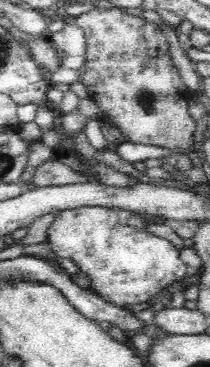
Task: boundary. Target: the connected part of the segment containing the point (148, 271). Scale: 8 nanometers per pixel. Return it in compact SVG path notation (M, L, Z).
M84 206L58 212L47 239L57 256L71 259L87 275L90 290L115 307L145 303L189 273L173 243L147 231L147 214L113 206Z

